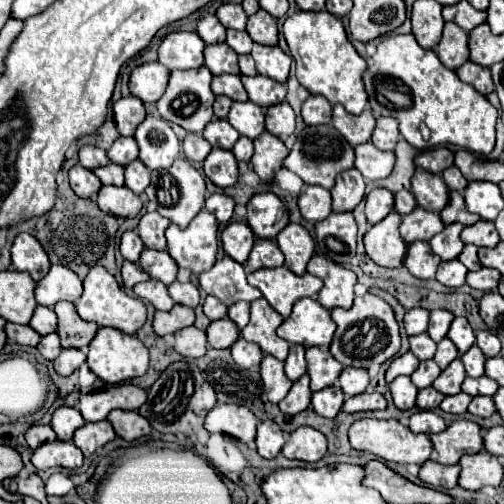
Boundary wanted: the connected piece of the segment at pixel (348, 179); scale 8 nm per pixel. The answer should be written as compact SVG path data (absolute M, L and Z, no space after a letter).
M351 168L337 176L335 186L331 188L333 198L333 212L351 212L365 196L365 180L361 174Z

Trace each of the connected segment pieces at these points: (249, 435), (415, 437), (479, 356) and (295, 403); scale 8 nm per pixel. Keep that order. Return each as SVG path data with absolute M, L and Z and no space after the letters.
M215 404L211 408L211 412L205 416L205 428L209 434L213 434L213 432L227 434L227 436L237 438L247 444L247 442L255 440L257 418L245 406Z
M363 418L351 424L349 428L349 442L355 450L361 452L371 452L383 460L389 462L397 462L397 464L423 464L425 460L429 460L433 446L427 434L413 434L407 426L399 424L397 420L371 420L371 418Z
M473 346L469 352L465 352L465 354L461 356L461 360L463 360L463 364L465 364L467 376L471 376L471 378L479 378L479 376L485 374L485 368L483 368L483 364L485 364L485 356L483 356L483 352L481 352L479 346Z
M301 376L297 382L293 382L293 388L289 390L289 394L279 402L279 408L283 414L295 416L303 410L307 410L307 406L311 404L311 388L309 388L309 376Z

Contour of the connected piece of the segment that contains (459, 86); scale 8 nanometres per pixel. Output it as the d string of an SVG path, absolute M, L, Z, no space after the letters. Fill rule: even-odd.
M393 34L389 38L383 38L377 44L377 52L367 60L367 70L363 74L365 90L369 94L369 104L373 114L379 116L393 116L399 120L399 132L401 136L415 148L425 150L425 148L435 148L435 146L445 146L445 144L455 144L461 148L467 148L475 154L491 154L495 148L495 122L497 122L497 110L489 100L479 94L473 86L465 84L459 80L459 76L445 68L437 54L433 50L423 50L413 34ZM421 126L429 128L429 138L425 140L421 134Z

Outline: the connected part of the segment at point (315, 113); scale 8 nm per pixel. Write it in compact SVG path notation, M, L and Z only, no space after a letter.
M309 96L303 106L301 114L305 124L315 126L315 124L329 124L331 122L331 104L323 96Z

